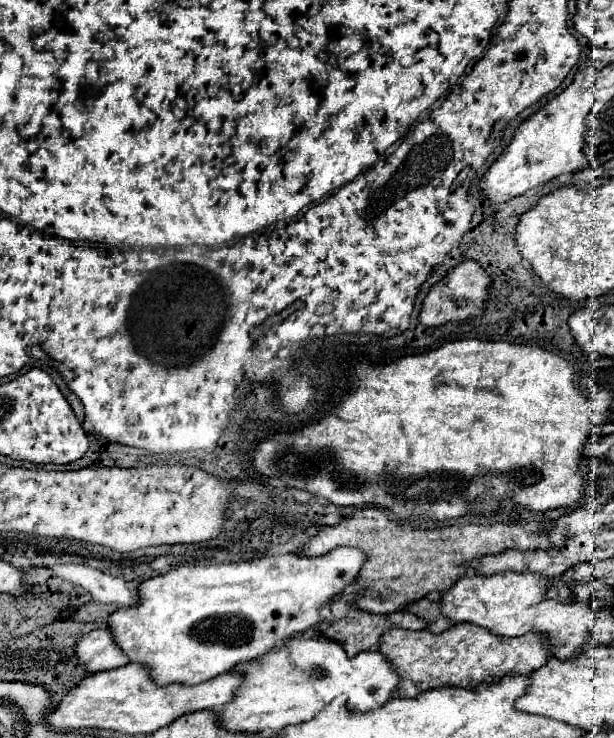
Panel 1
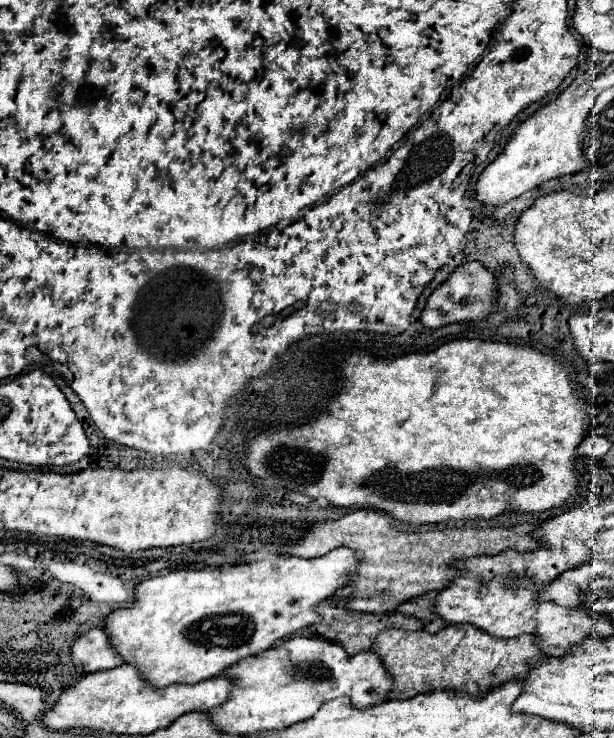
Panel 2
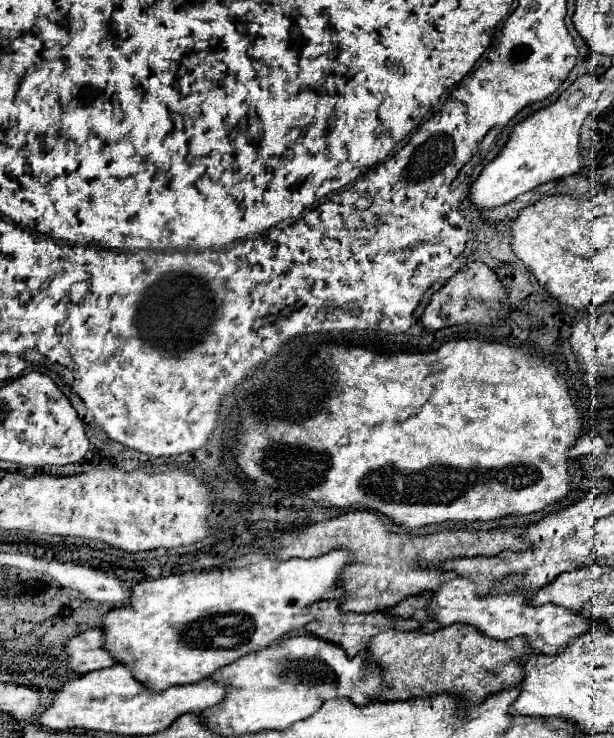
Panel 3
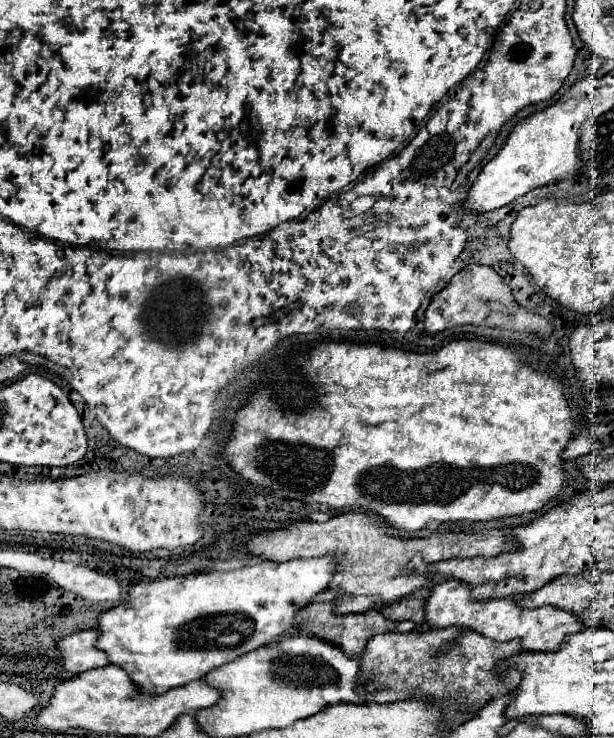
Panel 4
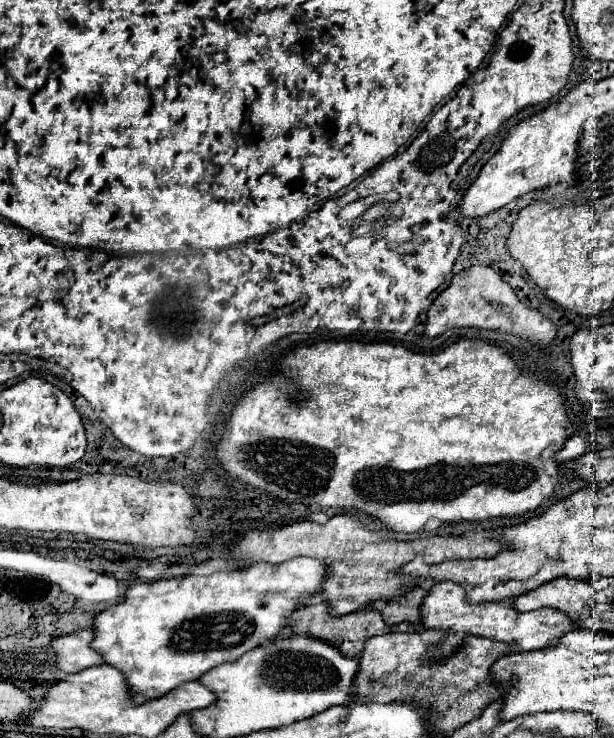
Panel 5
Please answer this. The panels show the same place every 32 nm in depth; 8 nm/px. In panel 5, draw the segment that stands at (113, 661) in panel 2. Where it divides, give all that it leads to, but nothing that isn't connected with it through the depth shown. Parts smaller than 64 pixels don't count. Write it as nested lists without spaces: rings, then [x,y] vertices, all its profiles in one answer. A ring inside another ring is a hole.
[[[78,630],[64,636],[58,636],[50,642],[50,650],[56,654],[56,666],[62,672],[80,672],[84,668],[104,664],[104,658],[90,650],[92,630]]]

